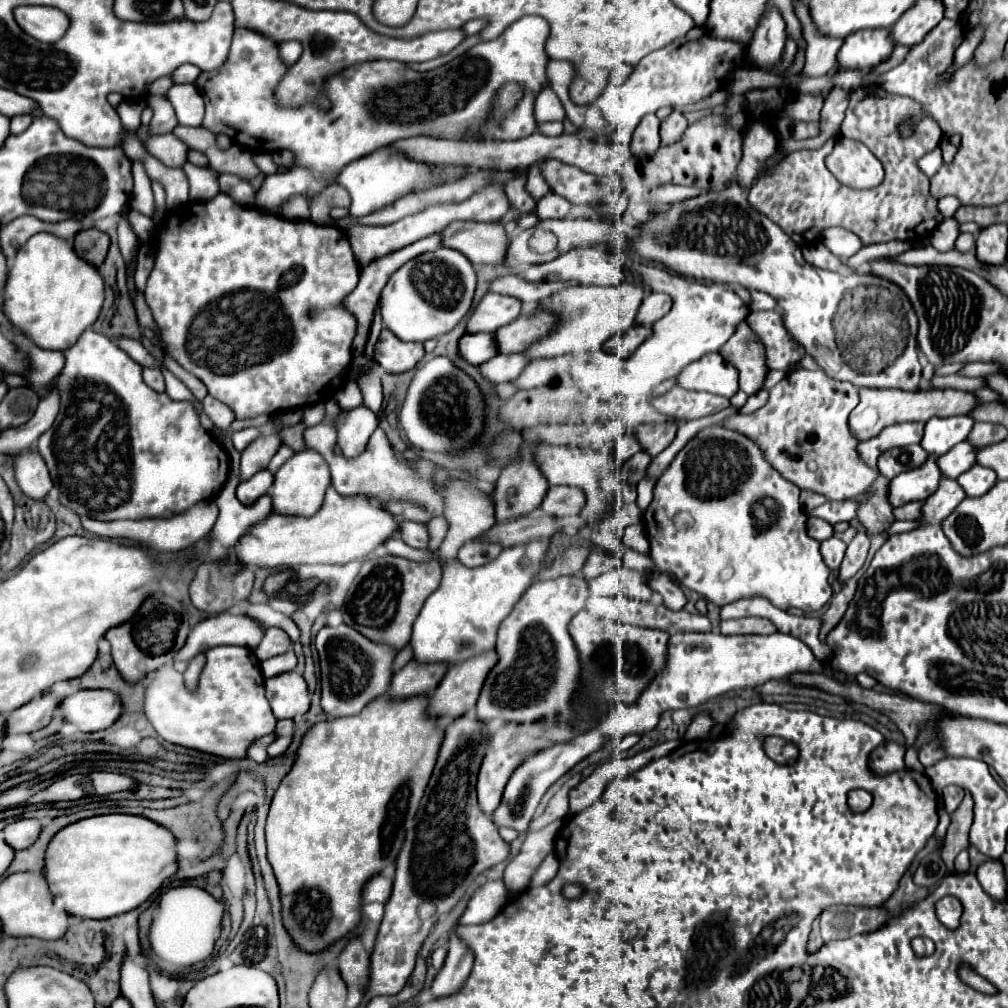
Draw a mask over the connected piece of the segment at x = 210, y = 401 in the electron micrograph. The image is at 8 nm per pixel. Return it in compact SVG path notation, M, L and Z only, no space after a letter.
M206 396L206 398L202 400L202 404L204 404L204 412L210 416L210 420L212 420L218 428L230 430L230 424L236 420L232 408L228 408L224 402L218 402L218 400L212 398L212 396Z

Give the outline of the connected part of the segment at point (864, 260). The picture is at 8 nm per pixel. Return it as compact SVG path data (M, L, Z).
M888 242L888 244L874 244L874 246L864 246L858 250L854 256L850 256L844 266L860 274L868 274L871 271L870 260L882 258L882 256L894 256L904 250L910 250L912 244L908 242Z

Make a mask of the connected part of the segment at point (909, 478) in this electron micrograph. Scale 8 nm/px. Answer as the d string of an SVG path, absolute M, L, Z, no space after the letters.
M928 456L928 462L920 466L920 470L908 470L904 474L898 474L890 480L888 486L888 502L898 508L908 502L920 502L936 490L940 482L940 470L936 466L936 458Z

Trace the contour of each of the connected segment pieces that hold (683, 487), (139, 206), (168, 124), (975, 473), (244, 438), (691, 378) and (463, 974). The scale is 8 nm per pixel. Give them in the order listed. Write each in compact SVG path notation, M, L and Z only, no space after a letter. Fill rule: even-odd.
M714 424L714 426L708 426L704 428L702 432L698 432L678 454L676 458L672 460L672 464L664 470L664 474L656 480L654 484L654 498L648 506L648 510L644 512L644 526L646 526L646 532L648 532L648 540L650 540L650 558L654 562L654 566L660 570L660 572L666 572L666 574L674 574L674 578L698 592L700 596L704 596L706 600L714 602L716 606L724 606L724 604L730 604L730 602L736 602L740 598L752 598L752 596L762 596L766 600L770 600L776 608L780 610L788 610L788 608L800 608L804 612L816 612L820 610L832 596L832 588L828 584L828 566L824 564L824 558L820 554L820 542L810 538L808 532L806 532L806 526L808 526L808 516L802 512L802 506L798 502L798 494L800 494L800 488L796 488L790 480L786 480L778 470L774 470L770 466L770 462L766 460L764 456L764 450L748 436L736 432L736 430L730 430L722 424Z
M140 160L132 162L132 176L134 176L134 192L130 198L130 208L138 210L140 214L152 216L154 214L154 198L152 198L152 190L150 190L150 178Z
M148 96L146 104L148 104L148 106L152 108L152 112L154 112L154 118L152 118L152 122L150 122L148 134L154 136L154 134L172 132L178 122L176 122L176 114L174 114L174 110L172 110L172 104L166 100L166 96Z
M974 464L970 470L960 474L956 482L962 486L966 496L982 496L996 484L996 474L990 468Z
M242 428L242 430L232 432L234 448L236 448L238 452L242 452L242 450L244 450L256 436L258 436L258 428Z
M716 352L700 362L692 362L678 376L676 384L684 390L710 392L724 398L732 398L738 392L738 372Z
M454 930L450 936L450 950L448 950L446 962L432 982L432 994L436 998L454 994L462 986L462 982L468 978L472 970L472 962L474 962L474 954L470 946Z

